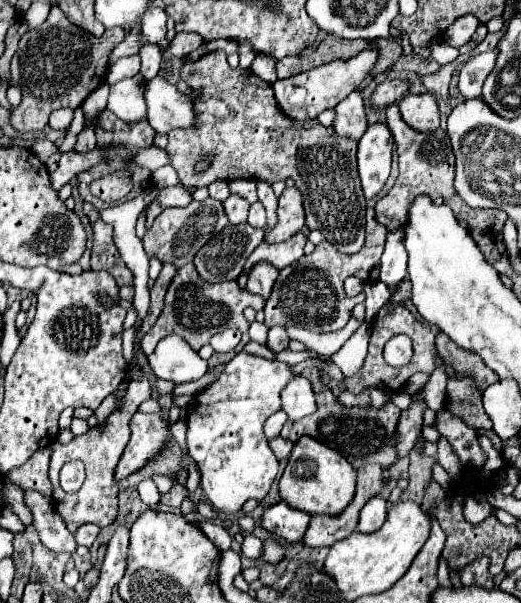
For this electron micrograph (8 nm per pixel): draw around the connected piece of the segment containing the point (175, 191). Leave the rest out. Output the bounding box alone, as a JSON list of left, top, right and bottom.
[157,186,193,206]

